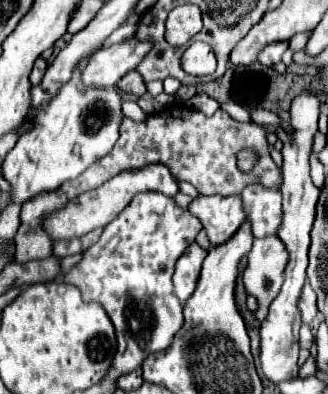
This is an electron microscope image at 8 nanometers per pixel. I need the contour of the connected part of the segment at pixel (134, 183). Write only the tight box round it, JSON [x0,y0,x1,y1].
[44,164,178,240]

